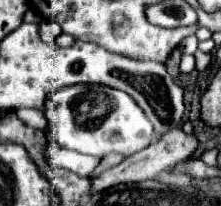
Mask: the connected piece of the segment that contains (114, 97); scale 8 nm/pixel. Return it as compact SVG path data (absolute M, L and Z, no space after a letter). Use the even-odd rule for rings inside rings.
M89 84L57 90L47 100L47 118L57 144L81 154L105 156L109 152L123 152L125 156L131 156L151 144L153 126L145 118L145 112L137 106L137 102L133 102L133 98L129 98L129 94L109 86ZM87 94L91 98L81 100Z

